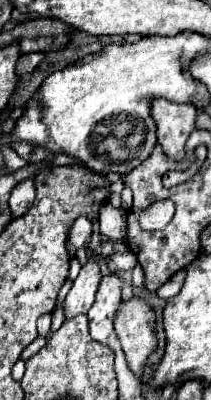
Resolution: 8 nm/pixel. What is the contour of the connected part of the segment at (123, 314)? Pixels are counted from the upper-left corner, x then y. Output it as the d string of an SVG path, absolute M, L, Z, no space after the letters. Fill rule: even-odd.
M133 294L131 300L123 300L119 304L115 314L115 332L125 350L129 368L135 376L141 376L145 360L157 348L155 312L141 296Z

